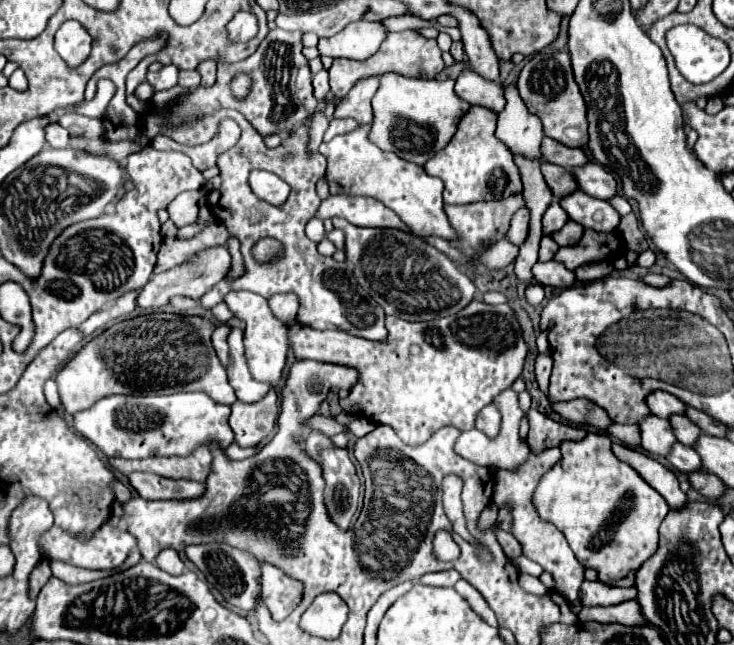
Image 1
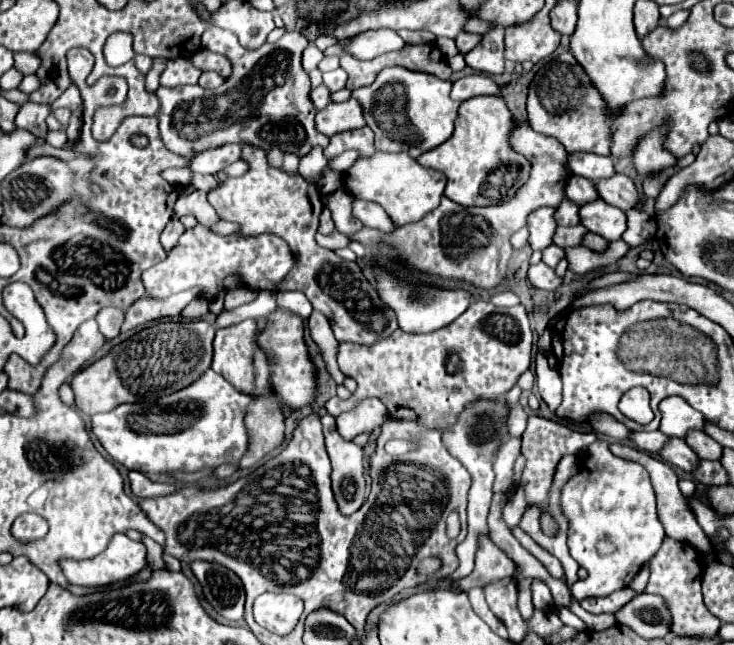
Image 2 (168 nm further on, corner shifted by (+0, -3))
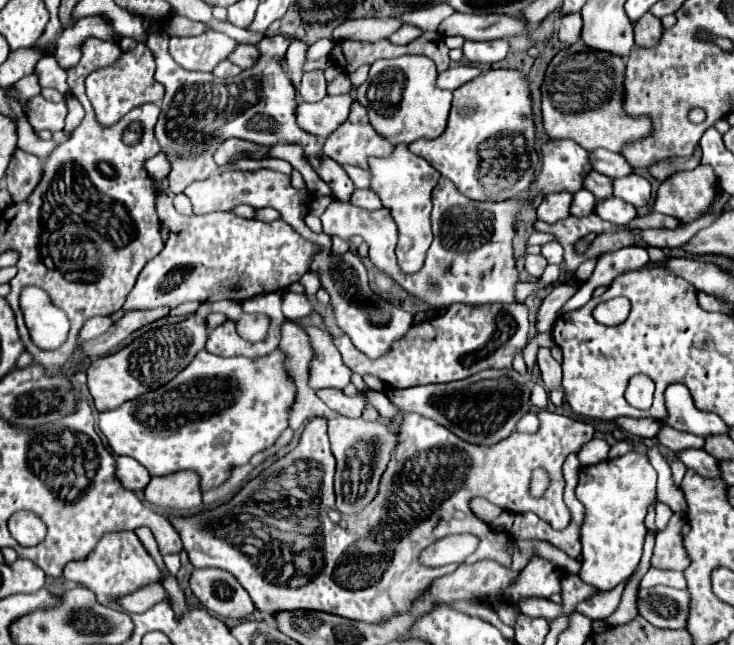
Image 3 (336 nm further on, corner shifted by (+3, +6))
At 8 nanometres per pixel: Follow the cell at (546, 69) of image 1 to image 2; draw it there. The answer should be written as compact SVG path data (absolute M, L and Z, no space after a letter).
M565 51L557 59L549 61L531 81L527 99L529 125L543 135L555 137L569 153L589 151L597 155L609 155L611 147L611 113L607 101L599 97L599 89L591 85L583 67L575 61L571 51Z

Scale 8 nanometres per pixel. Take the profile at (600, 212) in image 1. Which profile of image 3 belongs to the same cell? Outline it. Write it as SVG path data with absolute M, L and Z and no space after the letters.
M606 198L606 200L596 204L594 214L600 216L602 220L606 220L606 222L624 226L636 216L636 208L632 204L620 200L620 198Z

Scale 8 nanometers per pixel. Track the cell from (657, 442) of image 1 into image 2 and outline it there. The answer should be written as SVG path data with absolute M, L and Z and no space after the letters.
M671 437L669 443L661 449L659 453L669 465L683 469L685 473L691 473L691 469L695 469L695 465L699 463L699 457L691 451L691 447L677 437Z

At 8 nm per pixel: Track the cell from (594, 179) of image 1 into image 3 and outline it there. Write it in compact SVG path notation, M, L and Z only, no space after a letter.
M628 174L612 180L612 192L616 198L640 208L650 200L650 182L638 174Z

